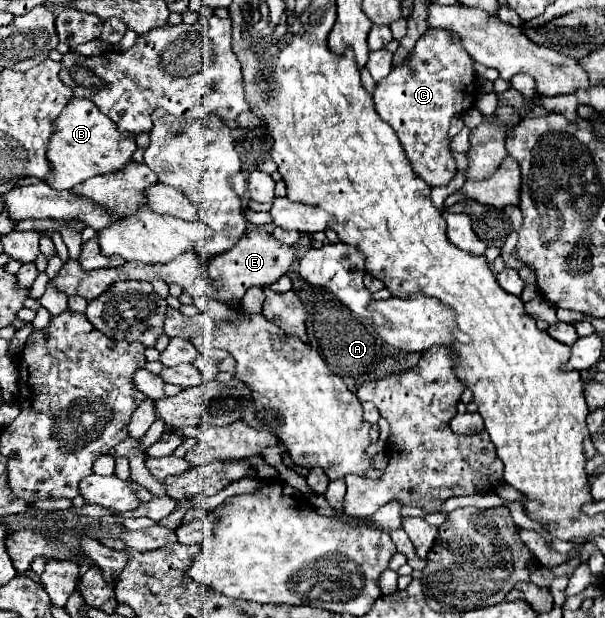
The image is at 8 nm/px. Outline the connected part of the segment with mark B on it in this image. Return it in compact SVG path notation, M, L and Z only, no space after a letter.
M72 99L54 121L54 133L50 139L48 157L54 173L44 181L54 189L72 189L74 185L102 173L118 171L126 165L136 151L136 135L120 131L114 121L104 115L88 99Z

